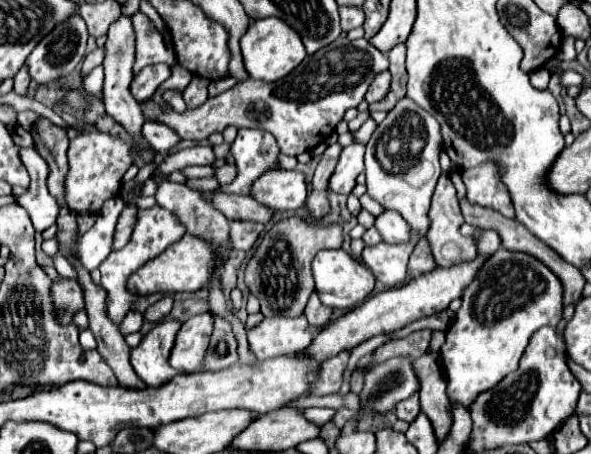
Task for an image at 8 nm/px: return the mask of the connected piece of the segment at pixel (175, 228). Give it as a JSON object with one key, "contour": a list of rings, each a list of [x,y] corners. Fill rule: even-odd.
{"contour":[[[153,206],[149,210],[141,210],[139,216],[137,216],[137,224],[135,224],[135,232],[131,236],[131,242],[117,250],[117,252],[111,252],[99,266],[101,270],[101,286],[109,292],[109,308],[107,308],[107,314],[115,320],[115,324],[119,324],[123,320],[123,316],[131,310],[131,304],[135,302],[135,296],[131,292],[127,292],[125,288],[125,282],[127,278],[139,268],[143,266],[147,260],[159,256],[167,246],[175,244],[181,236],[185,234],[183,230],[183,224],[167,210],[159,208],[159,206]]]}

